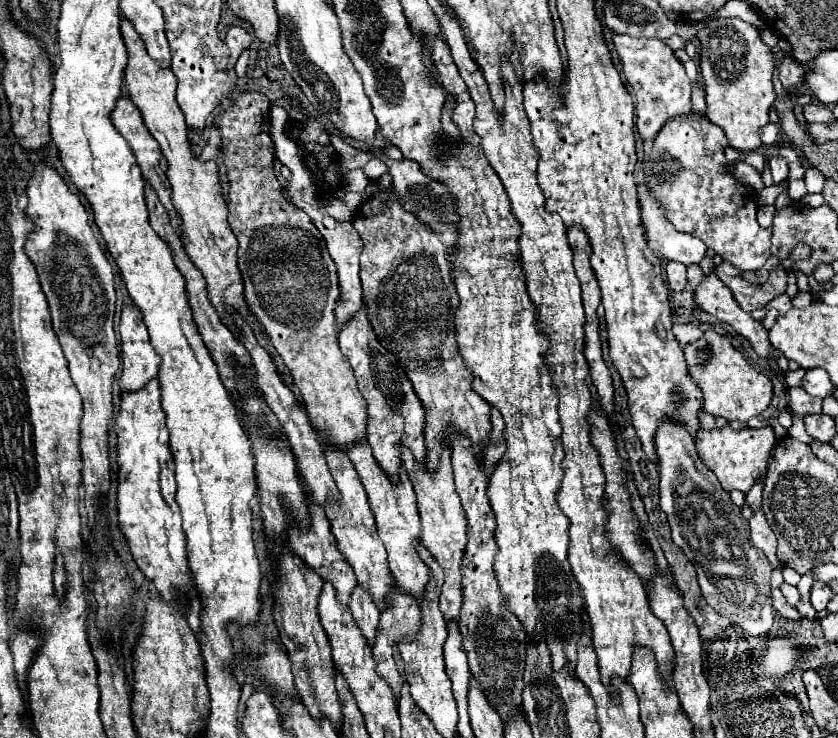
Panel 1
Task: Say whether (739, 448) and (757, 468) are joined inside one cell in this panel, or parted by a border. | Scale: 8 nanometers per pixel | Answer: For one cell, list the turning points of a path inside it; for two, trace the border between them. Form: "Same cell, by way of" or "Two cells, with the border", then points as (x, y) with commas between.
Same cell, by way of (749, 451)

